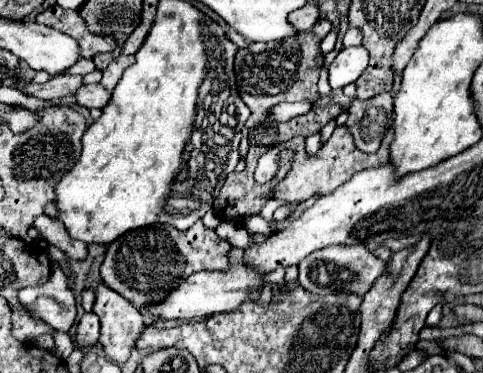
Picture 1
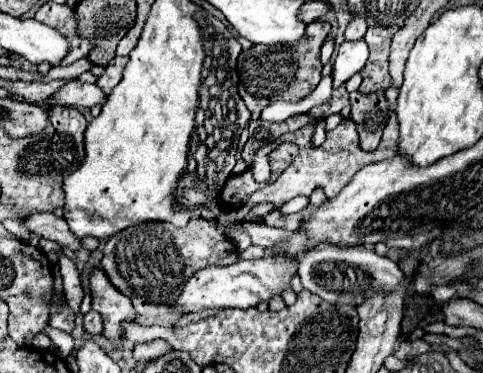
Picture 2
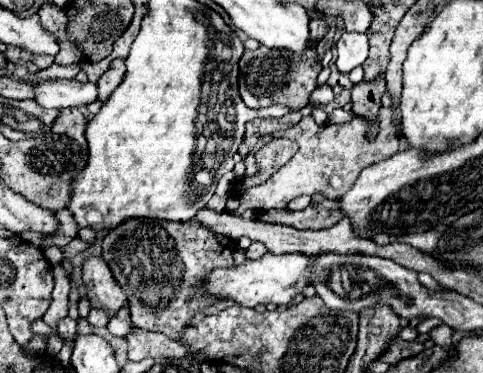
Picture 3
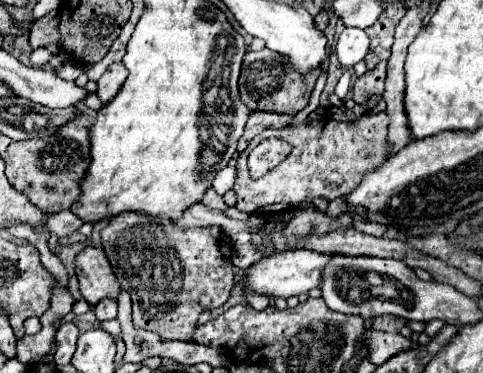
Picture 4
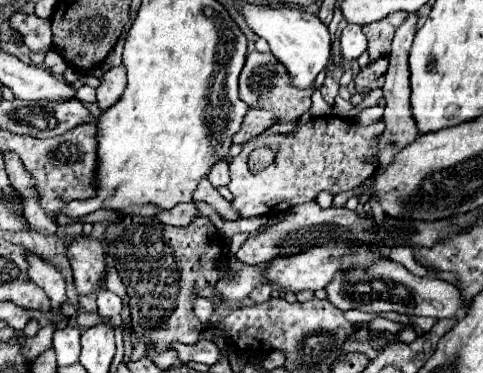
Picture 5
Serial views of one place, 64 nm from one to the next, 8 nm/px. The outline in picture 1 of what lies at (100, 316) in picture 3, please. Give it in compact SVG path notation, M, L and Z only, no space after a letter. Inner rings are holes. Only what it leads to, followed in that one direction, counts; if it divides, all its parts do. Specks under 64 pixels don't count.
M86 312L78 322L78 344L92 346L98 342L100 336L100 320L94 312Z

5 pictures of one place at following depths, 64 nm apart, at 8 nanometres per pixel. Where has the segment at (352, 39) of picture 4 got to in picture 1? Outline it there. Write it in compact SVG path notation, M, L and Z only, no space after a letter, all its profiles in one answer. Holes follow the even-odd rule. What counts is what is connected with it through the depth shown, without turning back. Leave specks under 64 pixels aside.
M352 46L352 48L342 48L334 62L330 64L330 86L344 88L346 84L358 80L358 76L366 70L368 66L368 50L364 46Z

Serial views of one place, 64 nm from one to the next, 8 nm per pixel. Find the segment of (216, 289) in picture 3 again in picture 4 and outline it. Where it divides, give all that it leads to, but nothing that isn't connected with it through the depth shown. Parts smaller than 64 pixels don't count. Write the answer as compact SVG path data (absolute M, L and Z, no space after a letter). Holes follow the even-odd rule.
M288 250L288 252L278 252L272 254L248 270L244 270L244 288L254 290L260 294L268 294L270 298L290 298L290 296L300 296L304 292L310 292L312 288L320 288L322 272L328 266L332 258L340 254L322 254L322 252L312 252L312 250Z

